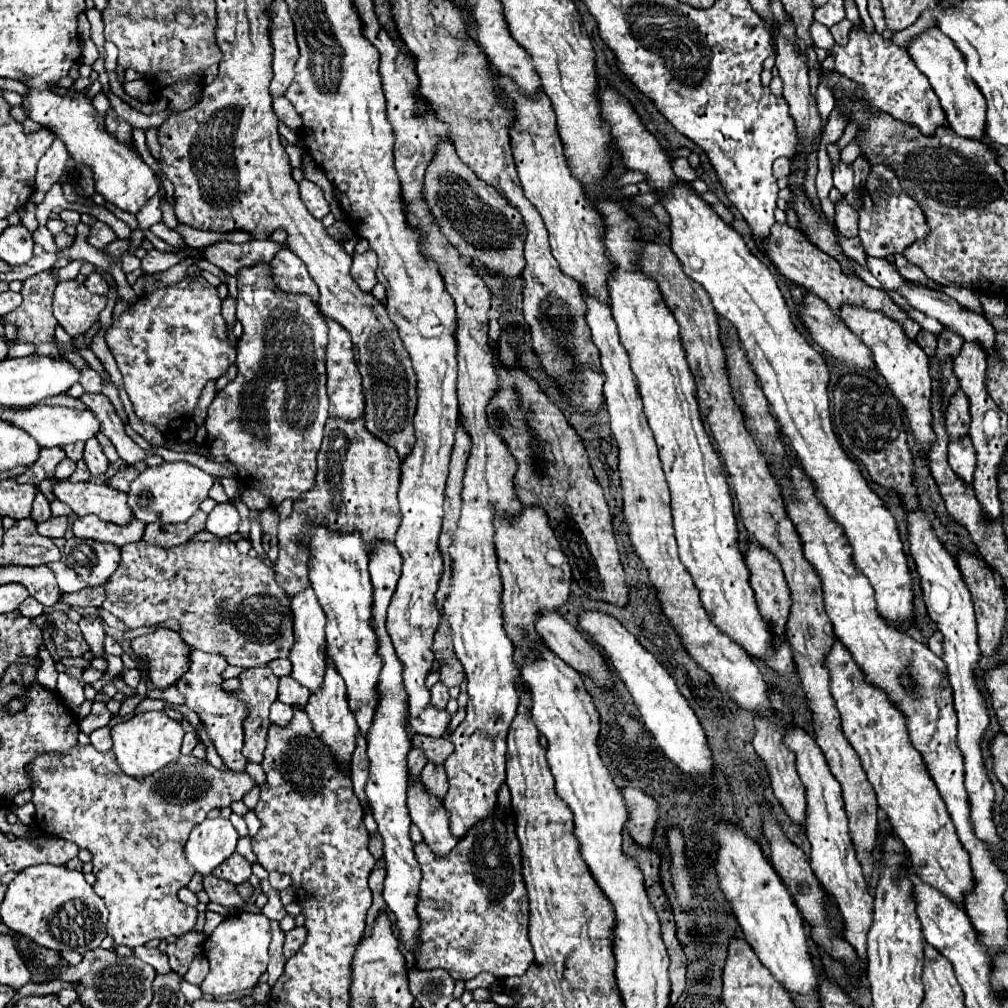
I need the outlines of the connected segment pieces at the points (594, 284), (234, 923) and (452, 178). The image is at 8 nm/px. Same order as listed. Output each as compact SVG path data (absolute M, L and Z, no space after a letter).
M498 77L498 81L502 91L516 105L516 121L510 129L510 137L518 177L522 181L524 195L544 219L544 225L550 233L550 247L560 265L560 271L578 281L590 297L608 305L608 279L612 277L614 269L604 247L604 223L600 213L588 203L584 187L572 175L564 155L564 143L556 129L558 125L552 103L544 93L536 95L534 99L524 97L506 77Z
M236 913L226 917L204 943L204 955L210 961L210 973L200 985L202 993L222 997L252 989L258 983L258 977L266 971L268 945L270 945L270 921L262 913Z
M440 139L436 143L436 153L424 175L422 197L440 227L440 233L462 257L472 263L480 263L484 269L508 281L522 275L526 265L524 241L528 233L522 215L516 207L508 205L508 201L504 201L494 187L484 183L468 165L460 161L448 139Z

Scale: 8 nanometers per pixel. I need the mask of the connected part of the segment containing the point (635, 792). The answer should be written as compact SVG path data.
M624 787L622 797L628 809L624 831L628 831L628 835L640 847L648 847L654 835L654 823L658 819L658 805L640 789L634 789L634 787Z

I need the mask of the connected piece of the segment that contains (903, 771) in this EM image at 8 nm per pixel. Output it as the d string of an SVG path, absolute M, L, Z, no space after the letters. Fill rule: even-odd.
M834 637L824 663L830 673L830 693L840 711L844 735L858 753L868 781L874 785L880 809L886 811L894 833L904 841L914 873L922 883L932 885L952 903L964 907L964 897L976 885L970 855L958 839L956 827L932 777L928 777L920 753L910 745L904 713L890 701L884 689L866 681L864 671L838 637Z

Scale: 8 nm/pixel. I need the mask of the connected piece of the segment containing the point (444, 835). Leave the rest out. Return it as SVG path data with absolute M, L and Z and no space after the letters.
M420 785L408 787L408 809L412 823L422 831L424 843L436 855L436 859L446 857L458 843L448 829L448 813L434 797L428 797Z

